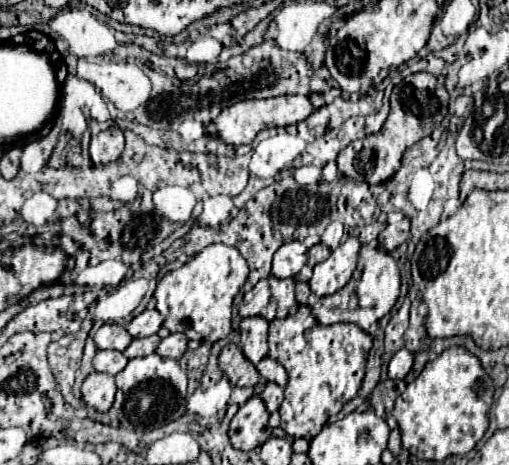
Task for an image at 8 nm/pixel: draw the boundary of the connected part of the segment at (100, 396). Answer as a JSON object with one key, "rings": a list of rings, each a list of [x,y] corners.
{"rings":[[[93,370],[81,386],[81,400],[85,402],[85,406],[97,412],[107,412],[113,404],[113,398],[115,398],[115,378],[111,374]]]}

